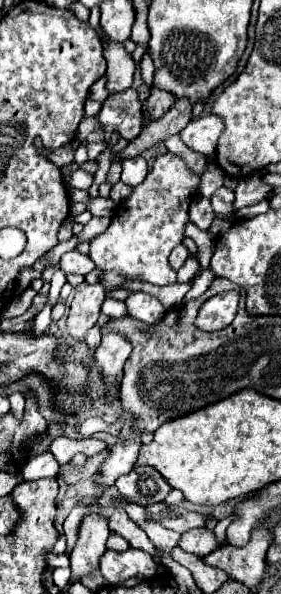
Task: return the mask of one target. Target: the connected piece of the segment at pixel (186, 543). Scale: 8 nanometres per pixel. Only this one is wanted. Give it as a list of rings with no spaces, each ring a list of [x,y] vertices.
[[[194,528],[194,530],[186,530],[186,532],[180,536],[178,546],[180,546],[184,552],[198,554],[198,556],[206,556],[206,554],[210,554],[212,550],[218,548],[218,542],[216,542],[216,538],[210,534],[208,528]]]

